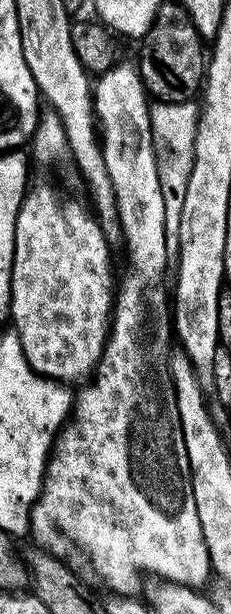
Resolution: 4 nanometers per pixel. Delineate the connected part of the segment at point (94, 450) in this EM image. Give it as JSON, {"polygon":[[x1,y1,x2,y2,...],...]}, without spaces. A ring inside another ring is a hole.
{"polygon":[[118,65,108,70,97,82,93,90,93,110,100,126,101,149,106,163,107,175,110,176,111,186,114,187,115,207,120,216,120,231,122,245,128,248,128,270,124,278,119,278,118,288,114,293,114,304,111,311,111,328,108,340,104,343,104,352,100,354,94,370,94,376,87,382,81,393,77,392,74,404,71,408,70,420,60,429,58,436,51,448,51,456,45,467,44,481,40,495,33,502,31,512,30,533,36,536,41,546,48,547,56,537,56,529,61,529,76,545,84,545,84,553,92,560,96,573,109,585,116,595,127,594,131,587,139,586,142,575,152,574,174,584,182,584,191,587,202,587,210,578,210,566,207,555,206,543,203,541,202,526,198,519,198,510,195,507,194,491,192,490,192,464,188,458,188,448,184,438,184,428,180,422,180,412,176,402,176,387,173,374,168,374,168,341,164,338,164,329,160,324,164,317,158,310,164,305,164,289,160,286,160,280,164,277,164,264,168,261,168,240,170,234,163,230,165,222,165,208,163,206,162,191,157,175,156,154,150,127,150,103,147,90,139,72,132,66]]}

